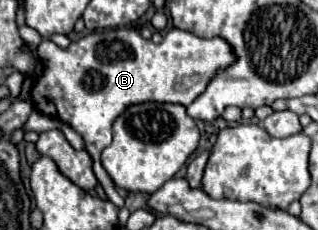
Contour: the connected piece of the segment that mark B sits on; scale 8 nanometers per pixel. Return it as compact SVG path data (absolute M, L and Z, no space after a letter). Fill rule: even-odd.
M103 29L103 31L87 33L85 37L79 39L79 77L65 77L65 75L73 73L75 65L77 65L77 51L73 47L61 49L55 43L51 43L49 39L43 39L37 47L37 55L45 65L43 73L47 77L39 77L35 81L35 85L31 87L33 105L37 107L39 113L67 123L83 137L87 153L93 159L93 173L95 173L97 181L103 185L107 197L119 208L125 205L125 200L119 197L119 193L115 193L115 185L99 161L101 151L111 143L113 121L133 103L161 101L161 103L179 103L179 105L187 107L195 97L199 97L205 91L207 83L217 73L217 69L223 69L235 61L231 45L227 41L223 41L221 37L201 39L201 37L197 37L189 31L181 31L181 29L171 29L159 45L155 45L151 39L143 39L135 29Z

